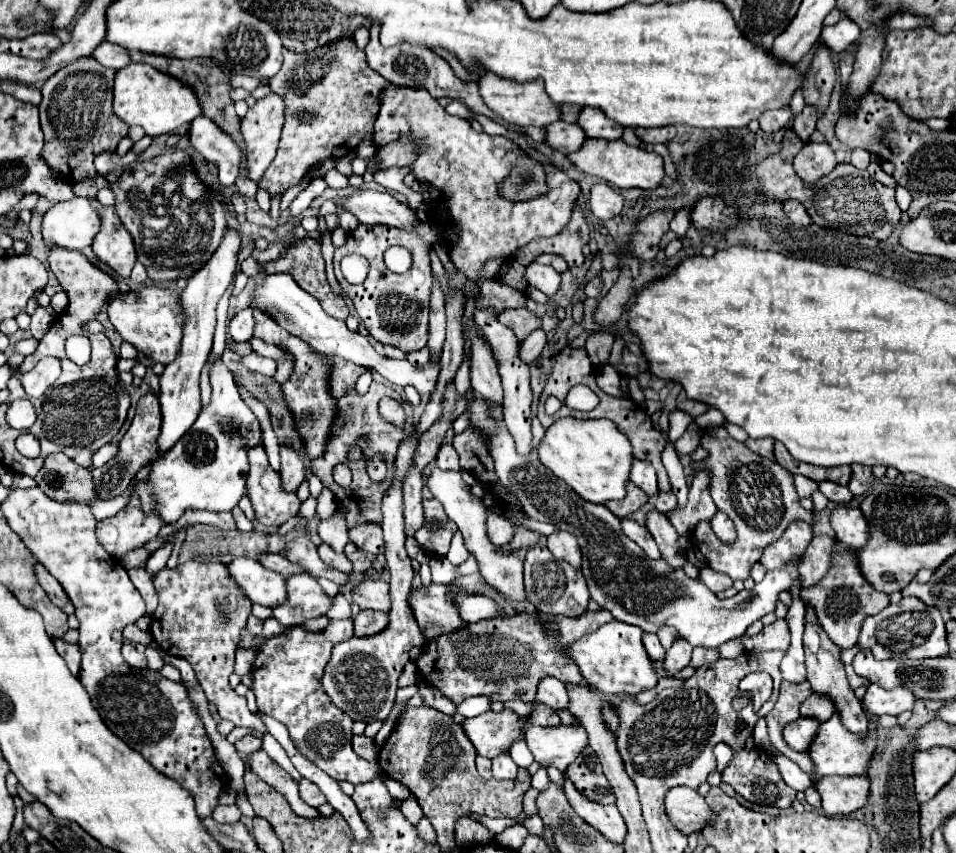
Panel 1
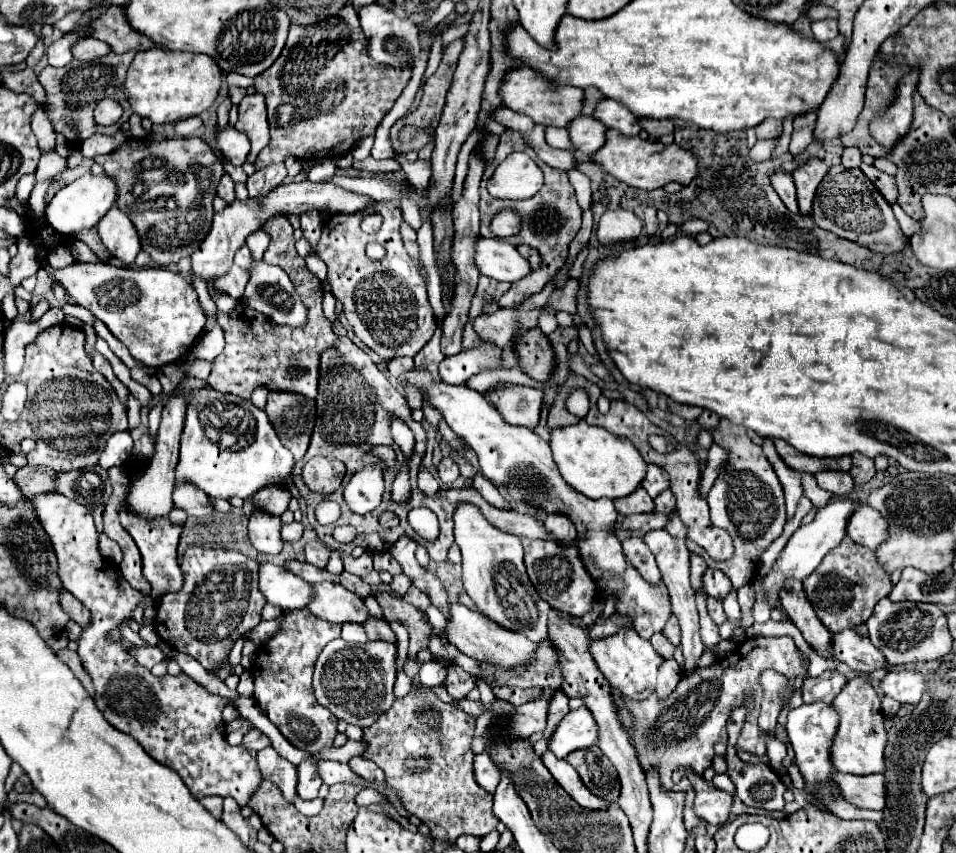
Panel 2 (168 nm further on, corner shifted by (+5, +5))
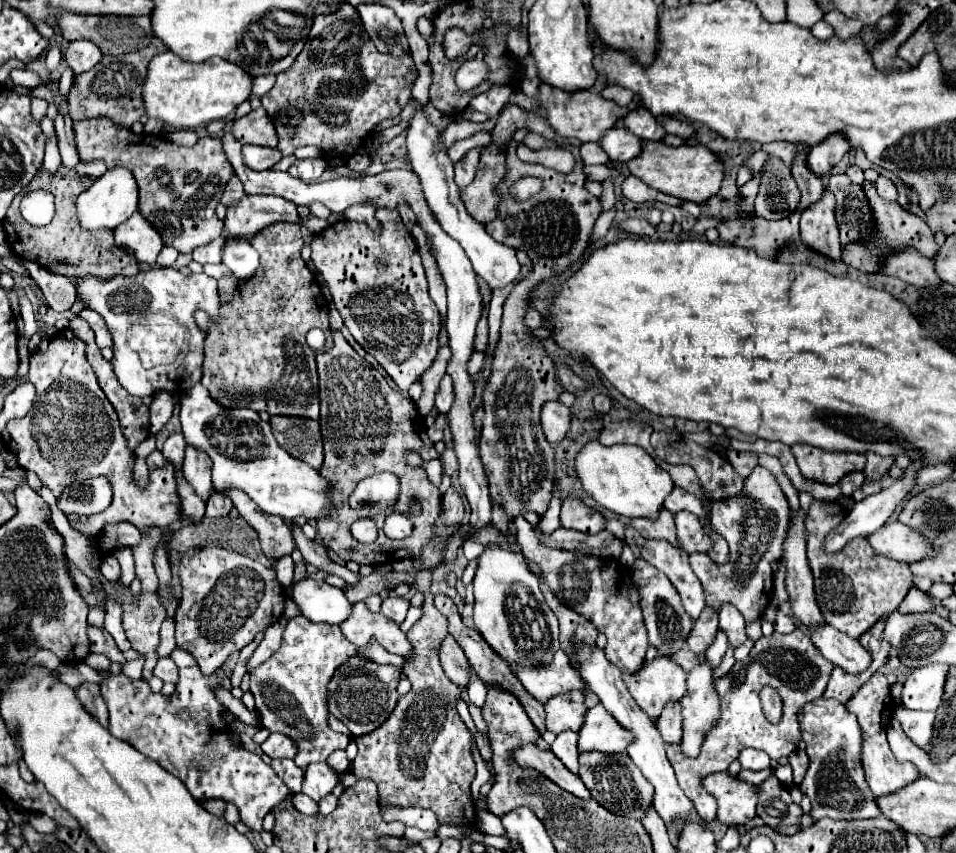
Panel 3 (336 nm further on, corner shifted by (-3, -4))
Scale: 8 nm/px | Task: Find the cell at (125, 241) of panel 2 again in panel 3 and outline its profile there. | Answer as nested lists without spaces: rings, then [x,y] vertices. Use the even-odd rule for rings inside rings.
[[[135,211],[125,223],[115,227],[113,237],[115,245],[133,255],[139,265],[153,265],[163,247],[161,237],[157,235],[157,231],[153,231],[153,227],[149,227],[139,211]]]

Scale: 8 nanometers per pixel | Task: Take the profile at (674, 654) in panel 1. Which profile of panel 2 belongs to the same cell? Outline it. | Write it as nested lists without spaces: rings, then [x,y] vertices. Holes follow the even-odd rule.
[[[675,658],[665,660],[665,662],[659,666],[659,678],[657,678],[657,688],[655,688],[657,696],[659,696],[659,698],[667,698],[667,696],[675,690],[677,682],[681,680],[681,674],[683,674],[683,672],[681,672],[679,664],[675,662]]]

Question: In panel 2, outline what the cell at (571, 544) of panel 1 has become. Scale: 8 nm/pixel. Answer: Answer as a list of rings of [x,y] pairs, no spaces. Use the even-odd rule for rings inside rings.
[[[549,514],[545,520],[545,526],[551,534],[555,534],[557,538],[561,538],[563,542],[569,542],[575,538],[577,530],[573,526],[573,522],[569,522],[569,518],[565,518],[565,514]]]

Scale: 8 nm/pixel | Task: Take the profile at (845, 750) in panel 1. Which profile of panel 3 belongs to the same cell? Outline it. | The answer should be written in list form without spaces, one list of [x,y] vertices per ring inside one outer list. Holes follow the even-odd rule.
[[[875,673],[845,705],[847,711],[851,711],[853,715],[857,715],[857,721],[861,725],[861,765],[865,771],[865,781],[871,787],[873,795],[887,795],[893,793],[901,787],[905,787],[905,783],[911,783],[913,779],[917,779],[919,771],[913,763],[905,761],[899,763],[895,759],[895,755],[889,749],[887,737],[885,737],[885,729],[887,729],[887,711],[891,711],[891,687],[887,683],[887,677],[883,673]]]

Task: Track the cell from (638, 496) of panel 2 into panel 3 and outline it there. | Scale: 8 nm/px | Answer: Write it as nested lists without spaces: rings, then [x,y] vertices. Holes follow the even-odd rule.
[[[661,509],[655,519],[643,519],[643,517],[631,519],[631,527],[635,527],[645,539],[665,539],[677,545],[675,521],[667,509]]]

